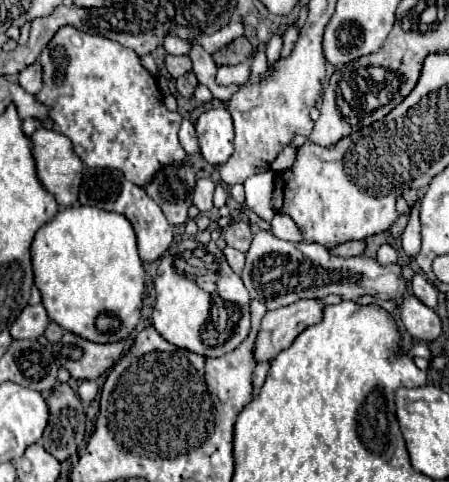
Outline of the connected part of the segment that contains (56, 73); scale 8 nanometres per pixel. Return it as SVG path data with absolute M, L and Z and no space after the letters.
M66 25L56 31L38 61L44 69L44 87L36 95L36 99L50 105L54 131L70 137L74 153L84 161L84 165L118 169L128 181L144 187L146 183L150 183L160 167L174 161L182 163L188 159L188 153L178 141L182 117L178 113L170 113L164 107L162 93L156 87L156 79L142 67L140 57L132 49L122 47L120 43L114 43L106 37L90 35Z

